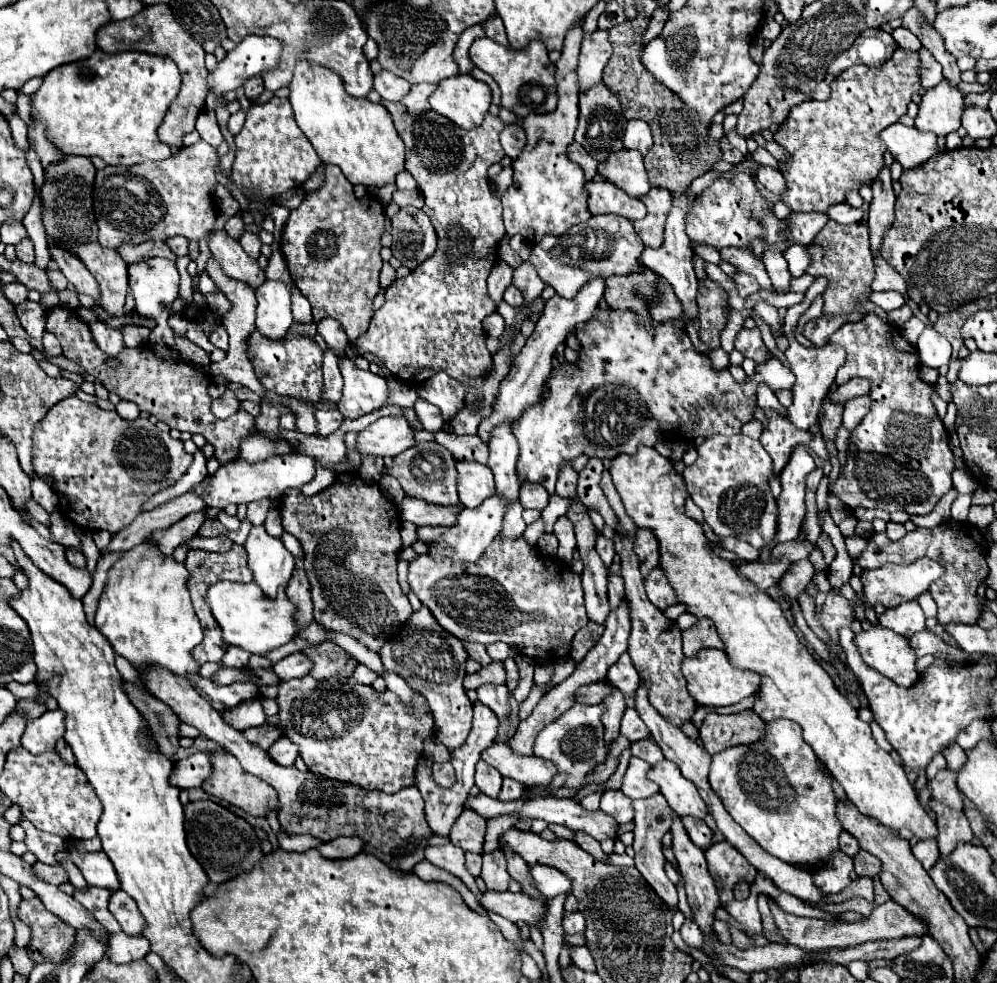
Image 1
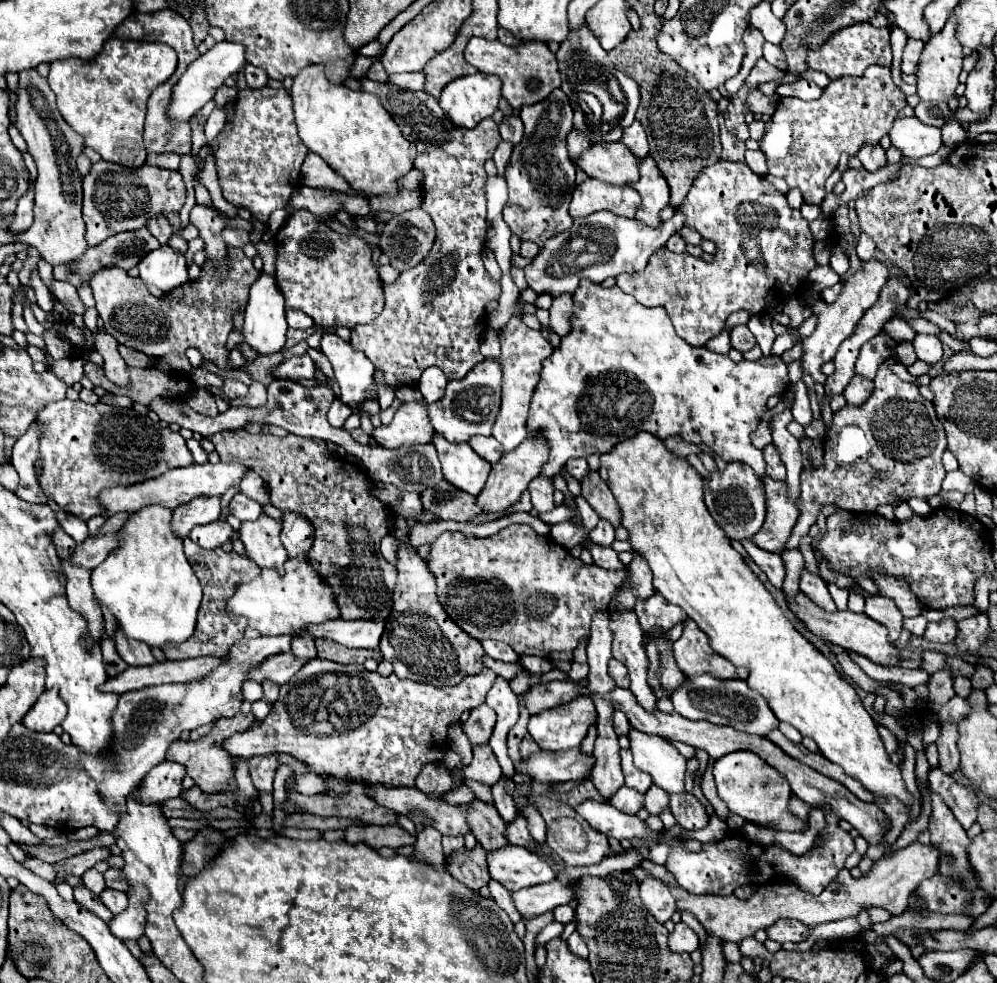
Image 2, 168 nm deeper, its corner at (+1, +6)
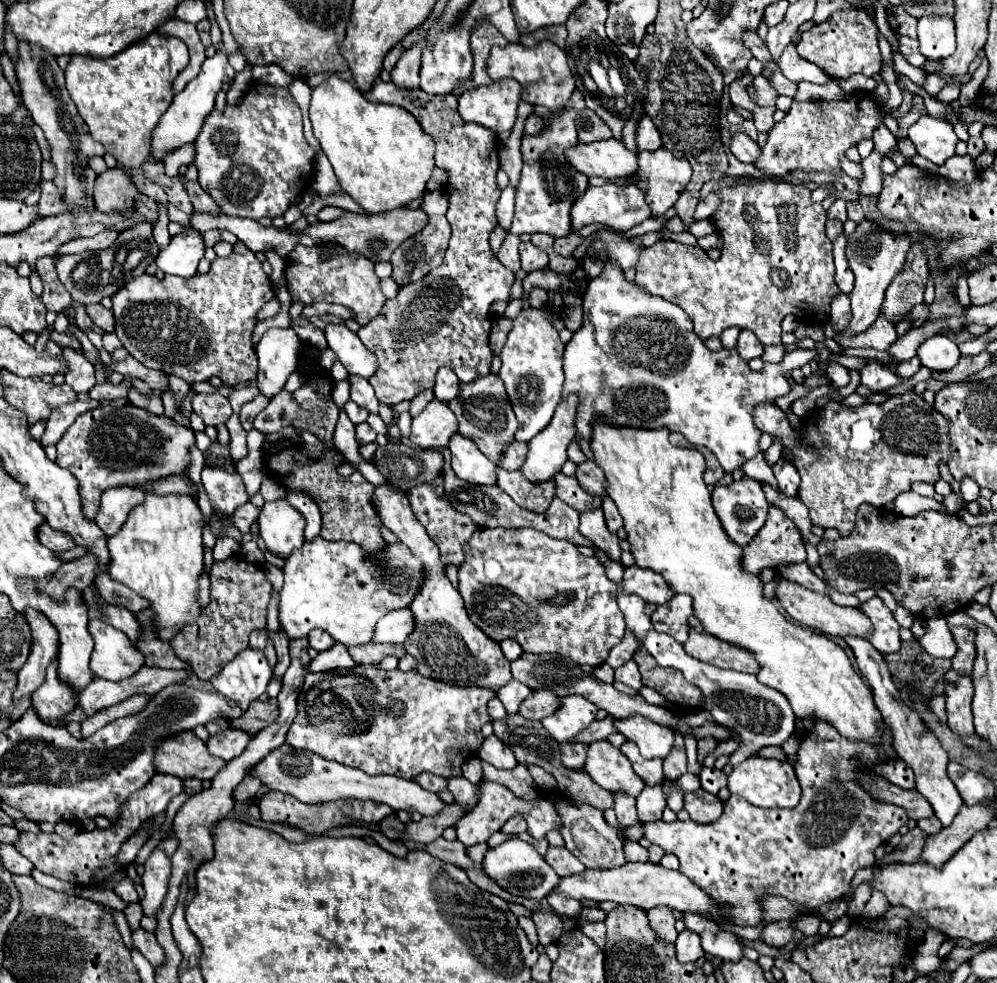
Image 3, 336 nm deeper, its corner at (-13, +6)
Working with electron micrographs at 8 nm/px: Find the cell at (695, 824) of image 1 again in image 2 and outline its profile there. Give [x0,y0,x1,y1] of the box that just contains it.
[670,793,708,831]

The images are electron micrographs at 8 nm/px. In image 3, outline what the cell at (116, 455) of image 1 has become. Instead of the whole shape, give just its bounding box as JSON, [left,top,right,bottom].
[56,405,194,519]

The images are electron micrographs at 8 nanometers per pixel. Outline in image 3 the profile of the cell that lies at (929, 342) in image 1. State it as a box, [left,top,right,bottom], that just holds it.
[916,335,960,371]

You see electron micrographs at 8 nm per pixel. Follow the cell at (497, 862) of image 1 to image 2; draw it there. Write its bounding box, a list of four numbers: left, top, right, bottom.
[488,881,522,923]

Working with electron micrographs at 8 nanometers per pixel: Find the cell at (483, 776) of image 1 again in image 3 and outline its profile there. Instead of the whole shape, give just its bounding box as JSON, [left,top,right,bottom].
[478,735,518,769]

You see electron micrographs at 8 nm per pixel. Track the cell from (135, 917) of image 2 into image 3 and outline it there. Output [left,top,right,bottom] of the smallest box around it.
[142,849,170,915]

